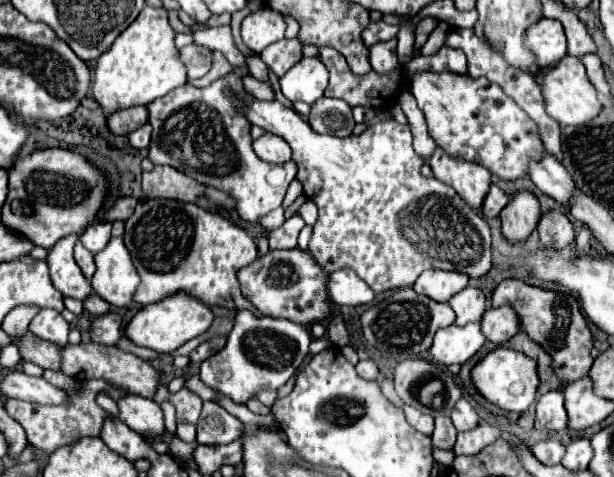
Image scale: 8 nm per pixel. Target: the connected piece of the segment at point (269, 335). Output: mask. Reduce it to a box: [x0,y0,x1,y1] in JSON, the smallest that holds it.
[199,309,311,403]

